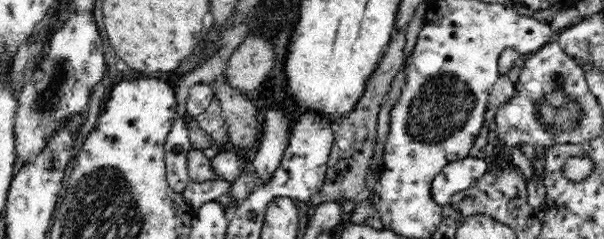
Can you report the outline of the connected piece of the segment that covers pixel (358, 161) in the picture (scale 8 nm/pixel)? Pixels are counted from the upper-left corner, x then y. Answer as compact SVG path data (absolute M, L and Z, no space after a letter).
M397 32L391 39L387 50L375 69L372 77L366 82L364 94L358 98L352 110L344 116L342 122L334 127L333 146L328 158L328 168L324 176L324 184L320 190L310 198L309 205L313 208L324 202L334 202L342 199L364 200L366 198L366 174L372 161L372 154L377 143L377 116L380 106L384 102L384 96L390 90L392 79L397 76L402 68L404 57L404 44L406 44L405 32Z

